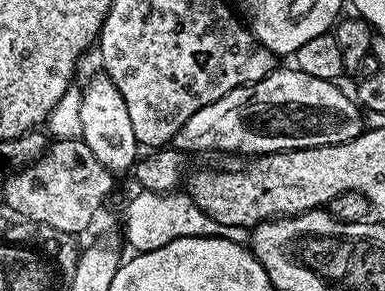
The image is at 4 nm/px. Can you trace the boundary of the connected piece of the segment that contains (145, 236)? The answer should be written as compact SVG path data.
M141 189L137 193L135 197L131 197L122 214L126 220L126 238L135 253L155 251L156 248L180 238L220 238L242 245L249 243L250 232L247 227L217 223L196 207L190 195L185 192L158 194L152 190Z

